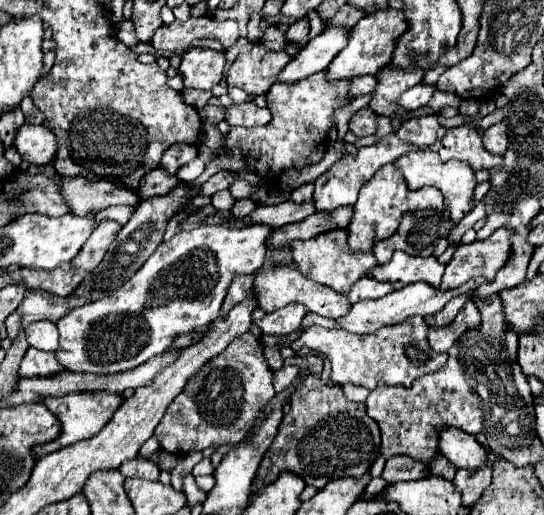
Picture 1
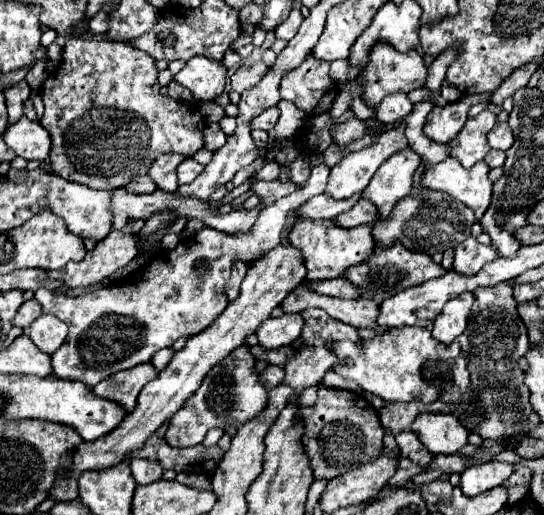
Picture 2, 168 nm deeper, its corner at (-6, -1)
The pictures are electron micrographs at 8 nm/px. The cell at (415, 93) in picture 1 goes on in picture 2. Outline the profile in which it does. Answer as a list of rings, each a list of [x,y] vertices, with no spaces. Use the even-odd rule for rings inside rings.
[[[396,94],[396,96],[386,96],[378,108],[376,108],[376,114],[374,118],[382,124],[394,124],[398,120],[402,120],[408,112],[412,112],[412,102],[408,100],[406,94]]]

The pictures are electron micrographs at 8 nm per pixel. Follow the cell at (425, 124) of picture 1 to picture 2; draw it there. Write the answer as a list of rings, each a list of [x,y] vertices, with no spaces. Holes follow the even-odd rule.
[[[492,93],[466,95],[458,102],[446,104],[444,108],[436,106],[428,114],[428,124],[426,124],[424,132],[428,132],[428,136],[436,142],[450,142],[466,124],[470,106],[483,100],[490,100],[491,96]]]

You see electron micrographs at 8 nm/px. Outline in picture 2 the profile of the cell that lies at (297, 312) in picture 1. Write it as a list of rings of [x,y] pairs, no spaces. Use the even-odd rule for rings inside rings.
[[[282,314],[280,318],[268,318],[258,330],[258,344],[266,350],[290,346],[302,332],[304,320],[298,314]]]

